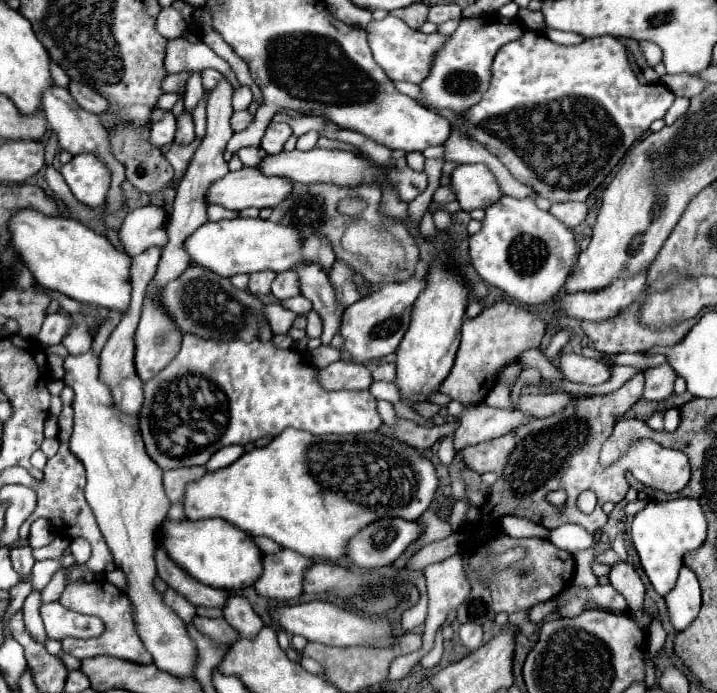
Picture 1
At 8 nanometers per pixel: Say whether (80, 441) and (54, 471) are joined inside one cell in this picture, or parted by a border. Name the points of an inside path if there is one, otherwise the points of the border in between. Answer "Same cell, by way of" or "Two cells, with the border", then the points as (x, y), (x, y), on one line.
Two cells, with the border (69, 388), (72, 388), (74, 392), (72, 405), (73, 431), (69, 440), (69, 450), (85, 467), (86, 486), (83, 496), (87, 499), (92, 511)

